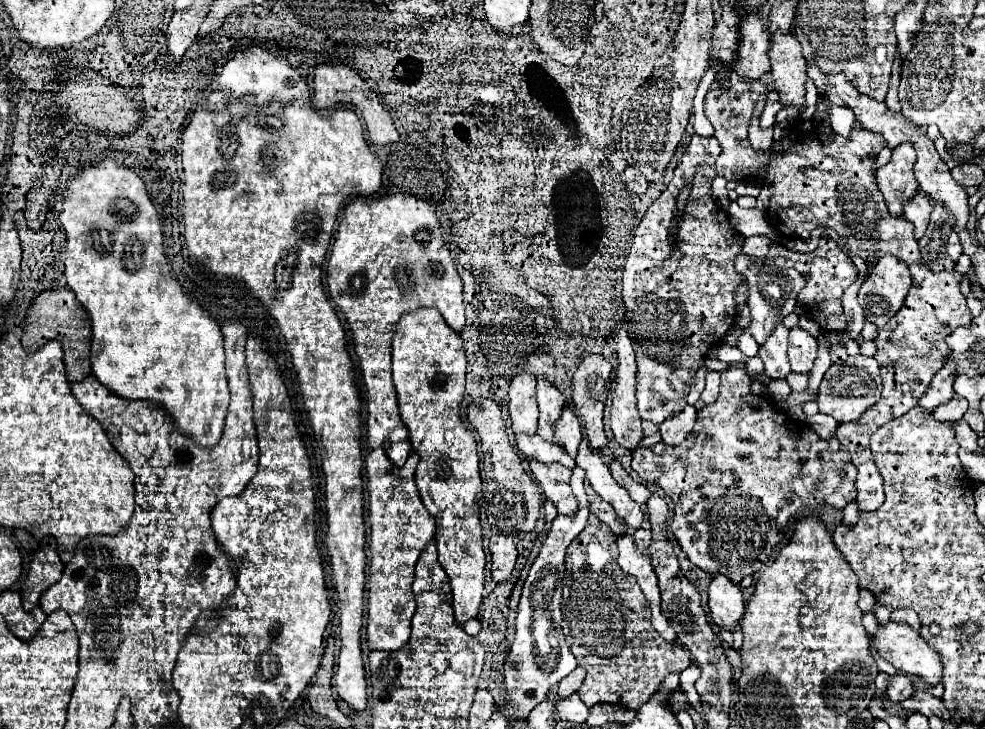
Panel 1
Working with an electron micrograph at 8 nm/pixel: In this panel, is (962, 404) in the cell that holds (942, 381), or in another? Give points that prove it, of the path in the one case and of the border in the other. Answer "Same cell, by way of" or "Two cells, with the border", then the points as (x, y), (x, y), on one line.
Two cells, with the border (932, 414), (934, 412), (934, 409), (936, 409), (938, 405), (941, 405), (942, 403), (947, 403), (955, 394)

